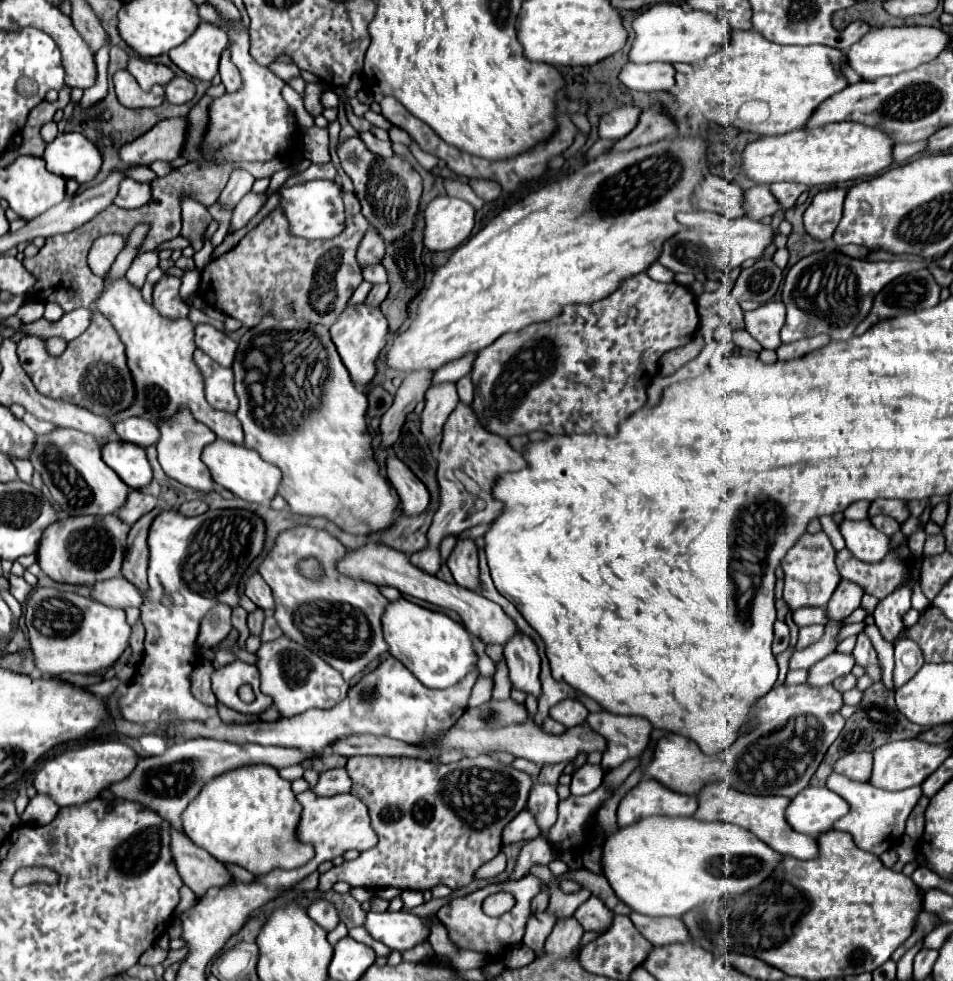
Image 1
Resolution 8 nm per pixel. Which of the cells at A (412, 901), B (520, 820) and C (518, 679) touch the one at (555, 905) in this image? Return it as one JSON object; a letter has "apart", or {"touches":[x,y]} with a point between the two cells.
{"A":"apart","B":"apart","C":"apart"}

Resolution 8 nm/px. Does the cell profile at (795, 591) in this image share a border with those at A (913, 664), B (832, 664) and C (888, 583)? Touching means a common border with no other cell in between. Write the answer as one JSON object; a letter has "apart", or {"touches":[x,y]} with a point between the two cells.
{"A":"apart","B":"apart","C":{"touches":[836,566]}}

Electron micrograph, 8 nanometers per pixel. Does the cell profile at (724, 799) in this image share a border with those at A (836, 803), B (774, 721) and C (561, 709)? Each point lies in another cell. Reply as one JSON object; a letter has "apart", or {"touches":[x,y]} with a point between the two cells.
{"A":{"touches":[791,826]},"B":{"touches":[742,791]},"C":"apart"}

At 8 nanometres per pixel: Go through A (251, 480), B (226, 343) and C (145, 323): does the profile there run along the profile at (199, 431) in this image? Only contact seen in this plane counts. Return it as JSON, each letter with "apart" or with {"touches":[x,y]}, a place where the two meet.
{"A":{"touches":[205,465]},"B":"apart","C":{"touches":[193,416]}}

